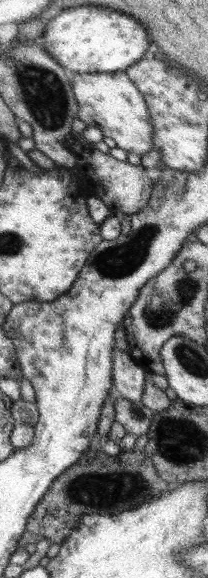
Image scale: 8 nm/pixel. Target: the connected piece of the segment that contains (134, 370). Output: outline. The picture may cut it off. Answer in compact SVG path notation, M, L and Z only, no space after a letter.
M116 346L112 350L112 361L112 383L118 397L134 403L141 401L147 371L126 350L122 351Z

